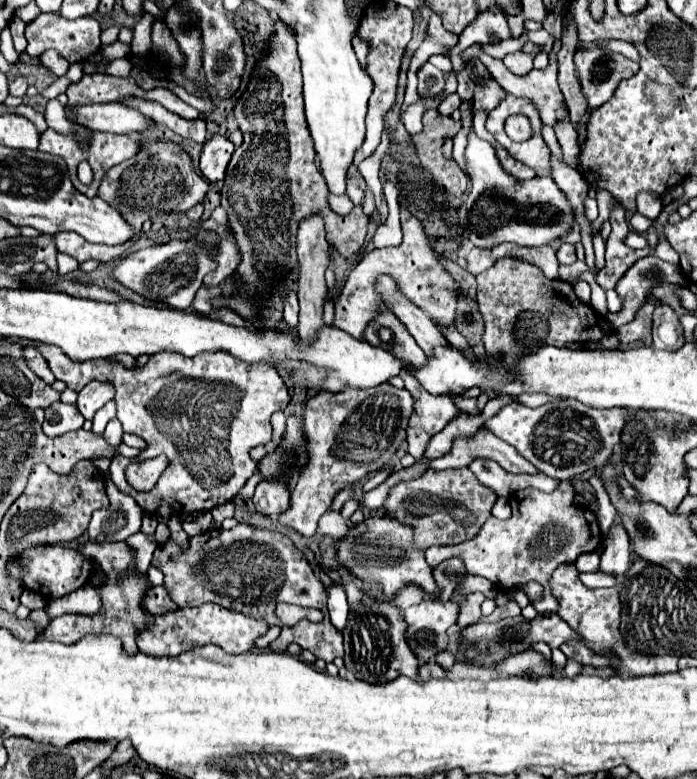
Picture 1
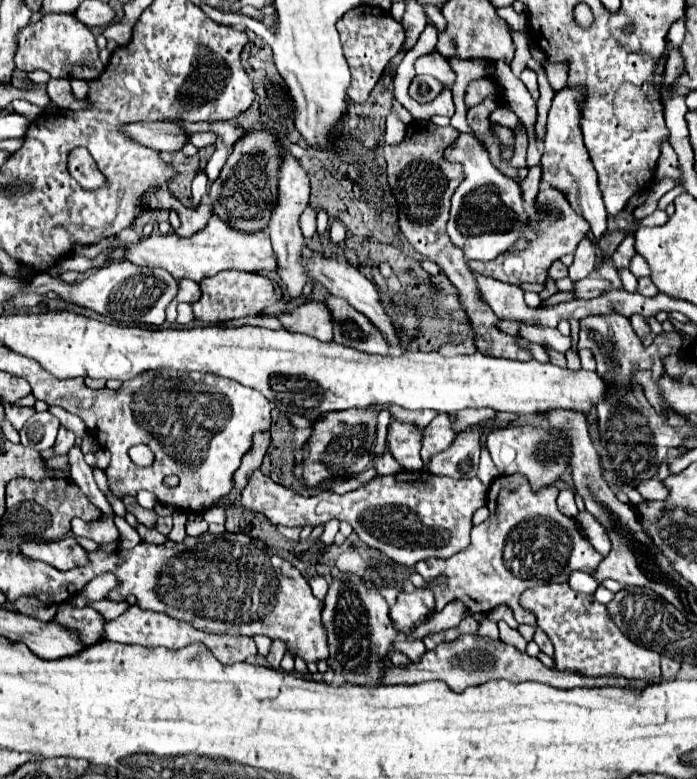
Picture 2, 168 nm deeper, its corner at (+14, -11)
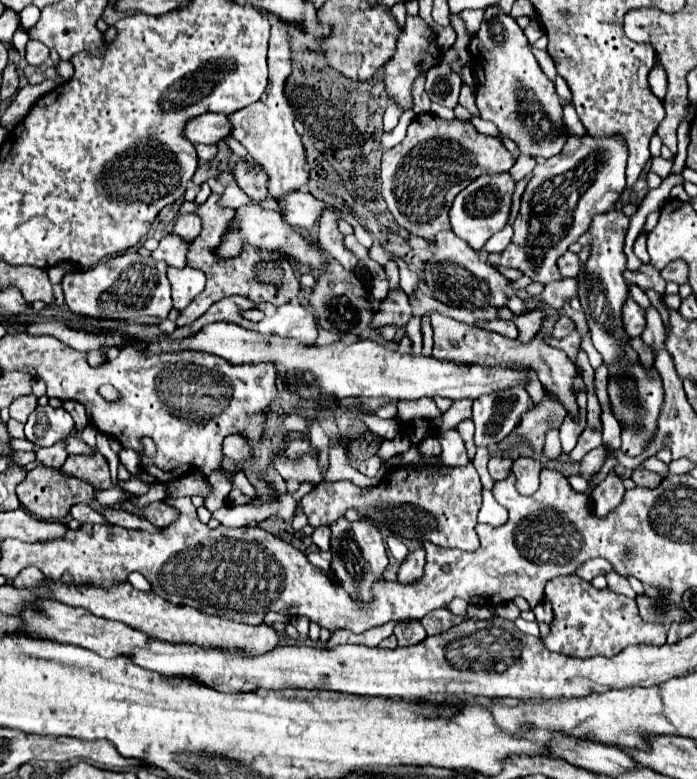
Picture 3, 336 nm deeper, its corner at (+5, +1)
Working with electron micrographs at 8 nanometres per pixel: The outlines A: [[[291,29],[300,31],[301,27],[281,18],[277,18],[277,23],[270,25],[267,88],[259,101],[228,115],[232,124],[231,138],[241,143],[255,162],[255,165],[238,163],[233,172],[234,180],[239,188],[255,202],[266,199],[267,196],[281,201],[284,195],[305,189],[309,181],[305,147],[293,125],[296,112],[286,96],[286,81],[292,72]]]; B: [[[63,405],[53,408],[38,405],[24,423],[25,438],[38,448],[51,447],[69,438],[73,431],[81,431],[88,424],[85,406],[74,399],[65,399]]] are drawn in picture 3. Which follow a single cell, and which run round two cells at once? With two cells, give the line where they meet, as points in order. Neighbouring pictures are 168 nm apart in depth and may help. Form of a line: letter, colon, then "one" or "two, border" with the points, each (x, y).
A: two, border (255, 165), (259, 165), (266, 172), (268, 195)
B: two, border (59, 406), (71, 416), (77, 430)

